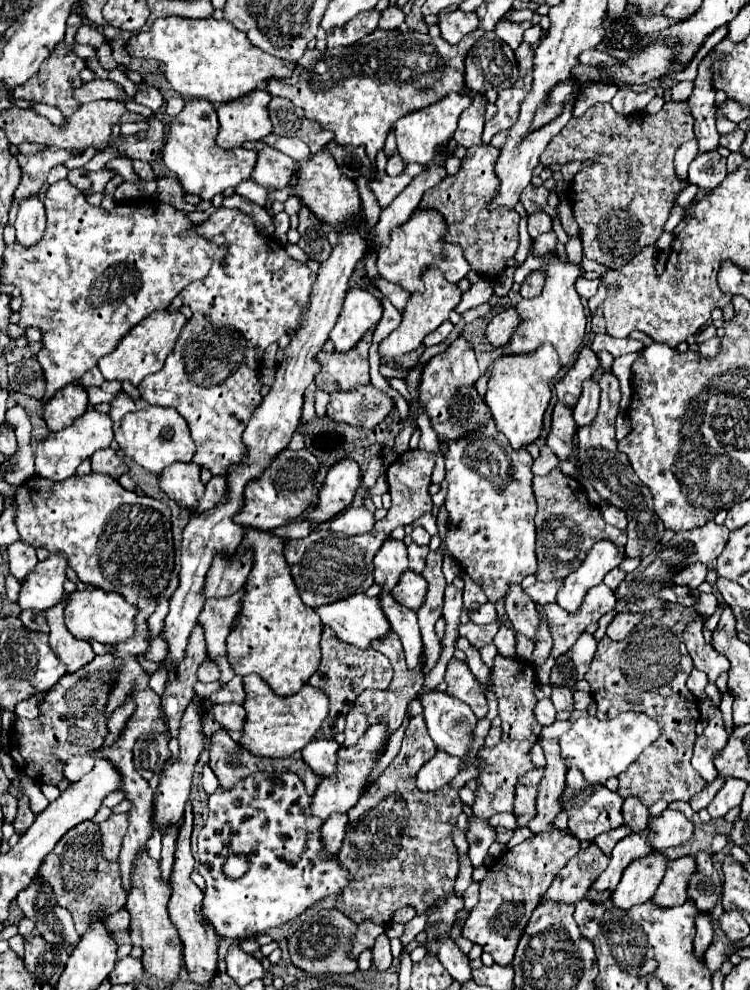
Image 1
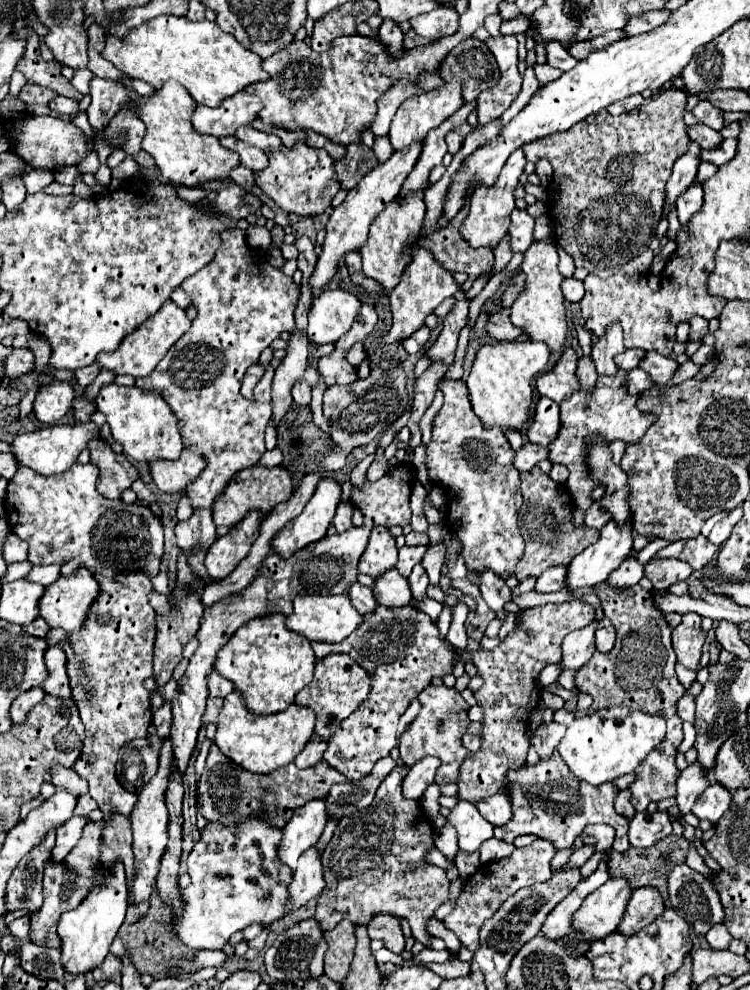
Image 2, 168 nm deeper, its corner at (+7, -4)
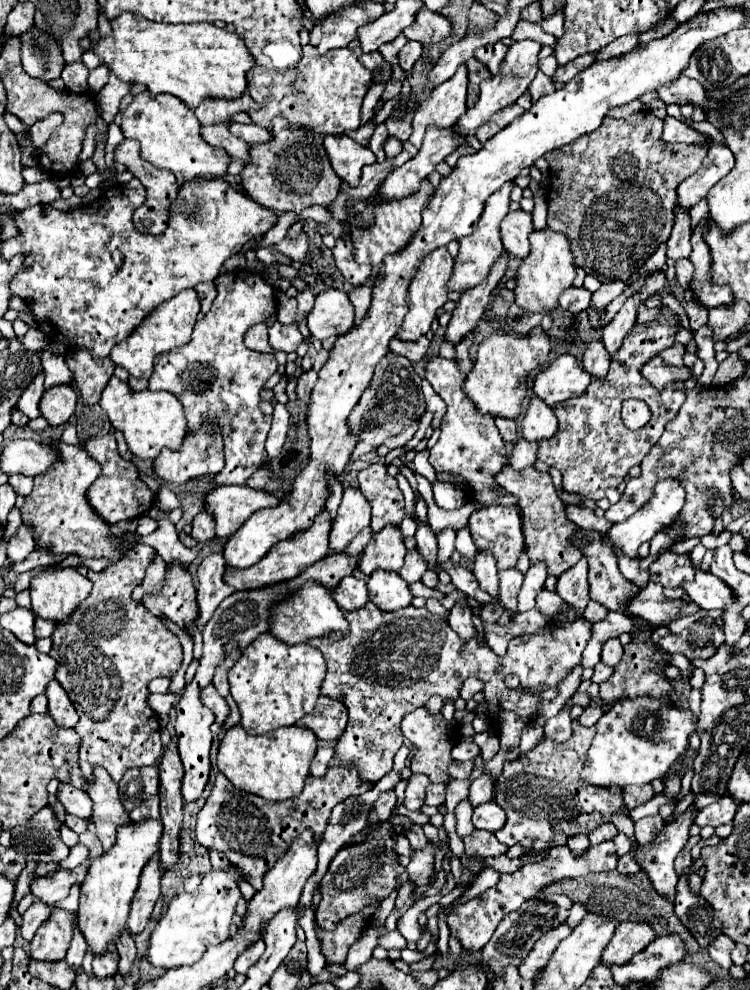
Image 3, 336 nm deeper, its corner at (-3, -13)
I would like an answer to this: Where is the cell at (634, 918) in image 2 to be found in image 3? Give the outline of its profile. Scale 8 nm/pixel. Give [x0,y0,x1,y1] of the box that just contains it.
[602,922,654,966]

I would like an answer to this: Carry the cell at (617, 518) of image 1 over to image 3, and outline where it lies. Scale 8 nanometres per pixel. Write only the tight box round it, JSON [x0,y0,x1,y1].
[564,506,612,534]

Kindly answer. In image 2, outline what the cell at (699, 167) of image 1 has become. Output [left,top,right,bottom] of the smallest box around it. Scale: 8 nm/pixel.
[676,181,704,225]

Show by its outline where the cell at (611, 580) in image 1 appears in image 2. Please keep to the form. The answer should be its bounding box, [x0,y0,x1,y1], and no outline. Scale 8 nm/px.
[606,551,644,587]

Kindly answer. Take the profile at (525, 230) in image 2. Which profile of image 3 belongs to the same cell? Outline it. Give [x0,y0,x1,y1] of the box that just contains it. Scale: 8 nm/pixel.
[500,210,534,258]

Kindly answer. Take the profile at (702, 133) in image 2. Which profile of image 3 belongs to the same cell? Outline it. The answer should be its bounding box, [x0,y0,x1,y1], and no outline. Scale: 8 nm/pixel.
[662,116,706,148]

